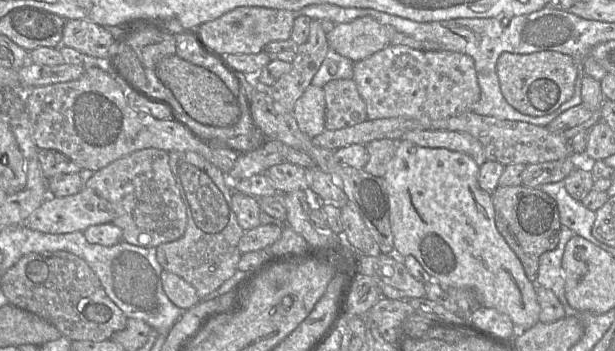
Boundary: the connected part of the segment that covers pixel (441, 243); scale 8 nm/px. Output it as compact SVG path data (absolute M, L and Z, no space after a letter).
M399 140L394 158L383 177L389 198L389 221L394 239L394 247L404 256L413 256L424 270L441 288L471 288L477 295L478 306L493 308L507 315L518 330L527 330L539 322L540 306L537 301L535 285L526 276L525 270L514 251L509 247L495 224L495 209L491 194L478 185L479 166L468 155L445 148L421 147L407 140Z

